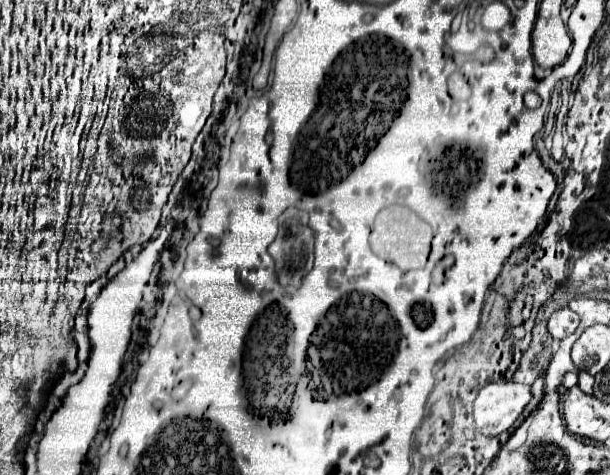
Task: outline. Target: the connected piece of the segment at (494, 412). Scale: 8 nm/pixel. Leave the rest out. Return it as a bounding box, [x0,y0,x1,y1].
[473,382,531,436]

